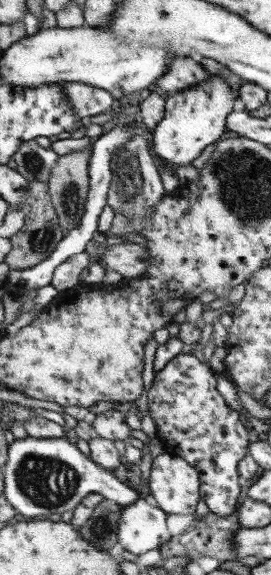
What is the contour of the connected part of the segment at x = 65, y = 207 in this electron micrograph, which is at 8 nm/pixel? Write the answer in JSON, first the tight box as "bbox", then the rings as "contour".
{"bbox":[48,141,93,235],"contour":[[[92,141],[83,149],[59,156],[58,162],[54,165],[49,178],[48,194],[51,195],[56,212],[59,212],[59,219],[63,231],[67,235],[69,230],[79,225],[81,216],[85,211],[86,199],[90,190],[91,175],[90,164],[93,153]]]}

